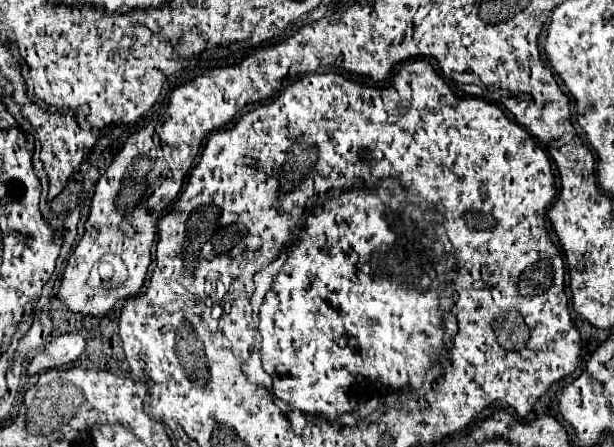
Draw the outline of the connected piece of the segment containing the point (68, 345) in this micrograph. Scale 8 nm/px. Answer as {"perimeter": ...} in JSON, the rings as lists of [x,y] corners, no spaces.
{"perimeter":[[[62,334],[50,344],[46,344],[46,352],[54,368],[66,366],[74,362],[86,348],[86,340],[80,334]]]}

